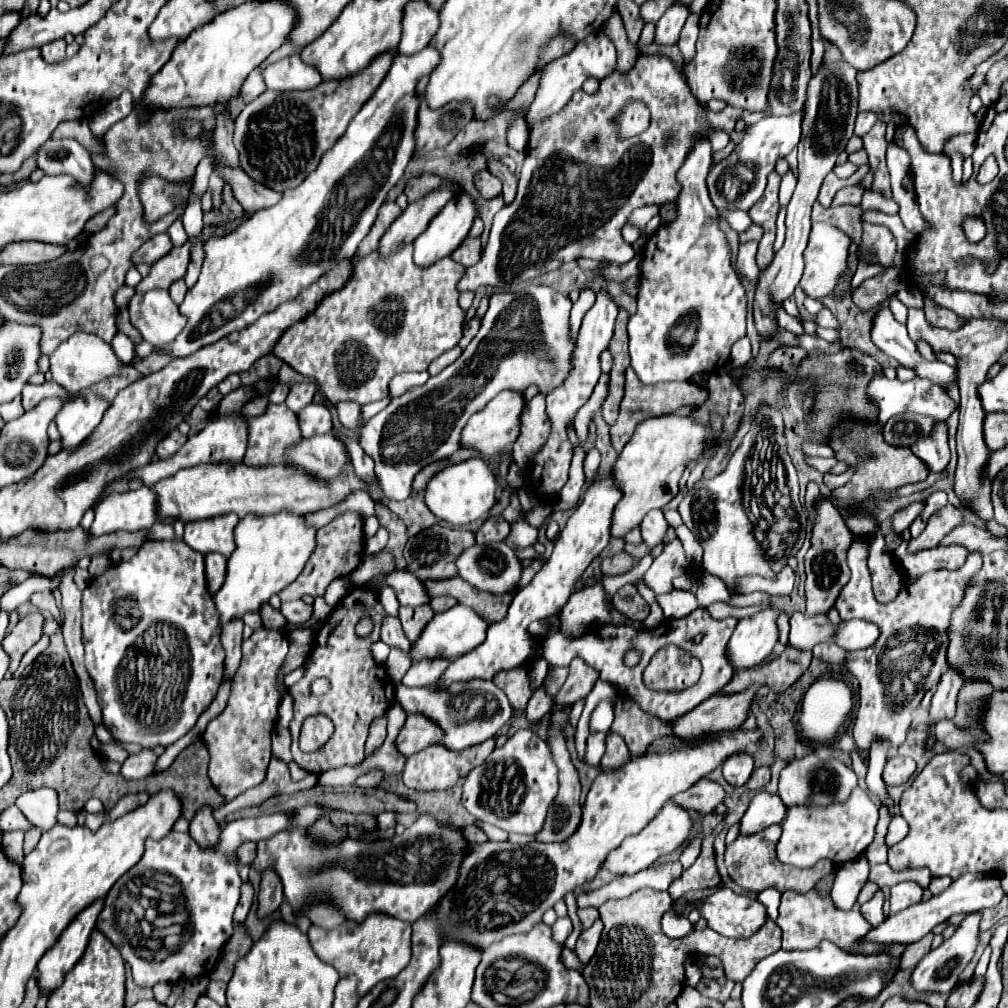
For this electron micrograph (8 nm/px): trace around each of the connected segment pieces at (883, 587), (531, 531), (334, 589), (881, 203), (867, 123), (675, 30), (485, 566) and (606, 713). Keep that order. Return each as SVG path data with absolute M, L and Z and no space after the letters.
M877 531L871 541L871 555L869 555L869 571L873 579L873 593L879 603L889 603L895 599L901 587L901 569L891 555L883 553L885 539Z
M521 519L521 521L517 521L517 523L511 525L511 533L509 533L509 537L507 537L509 547L513 547L513 545L527 547L527 545L531 545L531 543L535 543L535 541L537 541L537 529L531 527L529 523L525 523L525 521Z
M337 579L337 581L333 581L333 583L327 587L327 591L325 591L325 601L327 601L331 607L335 607L335 605L345 597L345 593L347 593L345 581L343 581L343 579Z
M867 189L862 197L861 208L863 210L877 210L885 214L898 214L899 205L892 199L885 199L880 193Z
M859 113L857 121L855 121L855 135L863 137L875 125L875 121L877 121L875 115L871 115L871 113Z
M679 5L669 7L665 11L665 15L657 21L655 41L653 43L657 43L657 45L673 45L673 43L677 43L681 27L683 27L687 15L689 15L687 7L679 7Z
M505 543L473 545L459 557L459 577L491 595L515 591L523 565Z
M599 703L599 707L593 711L591 715L591 731L609 731L611 729L611 723L613 723L615 718L614 706L610 703Z

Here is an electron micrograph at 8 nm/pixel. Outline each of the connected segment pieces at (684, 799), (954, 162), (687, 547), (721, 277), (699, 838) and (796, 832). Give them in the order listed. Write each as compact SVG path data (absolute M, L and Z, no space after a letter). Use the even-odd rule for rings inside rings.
M703 777L703 779L699 779L699 783L695 783L687 791L683 791L683 795L677 795L673 801L677 801L681 807L707 813L725 801L725 789L717 781Z
M953 153L949 157L951 159L953 181L955 181L955 185L959 185L962 182L963 157L959 153Z
M681 525L675 529L677 537L682 542L687 560L689 562L701 562L703 557L703 548L697 538L685 526Z
M699 137L691 151L689 151L683 165L678 170L676 178L681 185L681 193L675 199L677 205L677 219L673 221L673 225L663 225L657 229L655 235L649 237L645 251L643 251L643 275L641 275L641 285L639 285L639 295L637 295L637 313L629 319L629 355L631 355L631 367L637 373L639 381L645 385L655 385L661 381L689 381L691 375L695 373L711 373L719 367L723 367L729 361L731 355L731 347L737 339L745 337L747 333L747 297L745 297L745 287L741 285L741 279L737 277L733 265L731 265L731 249L725 241L725 235L719 231L717 227L717 209L709 199L709 191L707 188L707 175L711 169L712 146L711 141L707 137Z
M697 833L697 835L693 837L693 841L687 843L685 851L681 853L681 865L683 865L685 869L689 867L689 863L693 863L693 861L697 859L697 855L699 855L699 851L701 851L701 843L703 843L703 833Z
M859 787L845 803L833 803L831 807L791 807L783 821L783 835L777 845L779 861L793 867L813 867L825 857L829 857L835 865L853 861L871 845L877 819L877 805Z

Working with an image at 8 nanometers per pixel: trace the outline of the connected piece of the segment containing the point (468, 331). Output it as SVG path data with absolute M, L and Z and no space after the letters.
M473 317L473 319L465 325L465 329L463 329L463 337L461 337L461 341L459 341L459 347L463 349L463 347L477 335L477 331L479 331L479 317Z

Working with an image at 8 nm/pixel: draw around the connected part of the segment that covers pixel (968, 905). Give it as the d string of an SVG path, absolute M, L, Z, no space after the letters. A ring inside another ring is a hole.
M961 875L957 881L953 881L941 895L931 897L929 901L921 901L915 903L911 907L907 907L905 911L897 913L897 915L889 915L881 925L873 927L863 939L859 939L859 943L873 943L873 945L889 945L889 943L913 943L923 939L935 925L947 921L951 915L957 913L975 913L975 911L983 911L987 907L995 907L1001 899L1003 899L1005 891L1001 889L999 879L995 879L995 875Z

